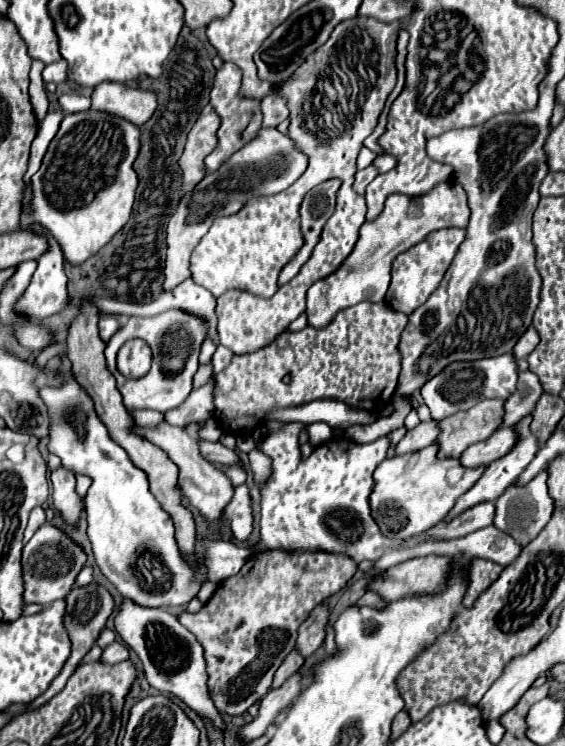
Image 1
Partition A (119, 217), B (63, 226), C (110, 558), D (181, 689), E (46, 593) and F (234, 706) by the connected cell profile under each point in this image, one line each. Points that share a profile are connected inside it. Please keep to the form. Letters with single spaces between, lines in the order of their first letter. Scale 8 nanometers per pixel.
A B
C
D
E
F

